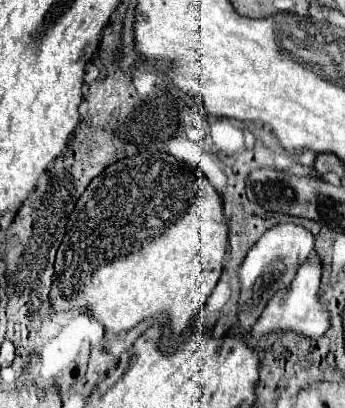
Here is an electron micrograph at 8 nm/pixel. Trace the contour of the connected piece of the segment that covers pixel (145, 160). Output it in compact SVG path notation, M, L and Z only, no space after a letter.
M156 152L156 154L138 154L132 158L124 158L112 166L108 166L100 176L96 176L86 192L78 198L76 208L68 220L66 226L66 236L62 240L62 246L56 254L56 264L54 264L54 282L52 282L52 290L50 290L50 306L54 312L60 310L82 310L88 312L90 316L94 316L108 334L126 334L128 330L132 330L134 326L138 326L140 322L152 318L152 320L160 320L164 318L170 328L172 328L172 336L178 338L182 336L182 332L194 322L196 314L204 308L204 304L208 302L220 274L222 274L222 260L228 252L228 232L226 232L226 218L224 218L224 210L222 210L222 202L218 192L214 190L214 186L208 182L208 178L200 172L190 168L188 164L176 160L170 154L164 152Z

